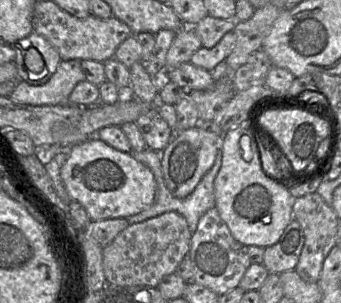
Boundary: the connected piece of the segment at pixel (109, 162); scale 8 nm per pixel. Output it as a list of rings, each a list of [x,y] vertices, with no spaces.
[[[97,136],[68,149],[68,158],[61,168],[61,178],[71,200],[85,208],[91,221],[127,219],[148,209],[156,192],[154,175],[146,165]]]

